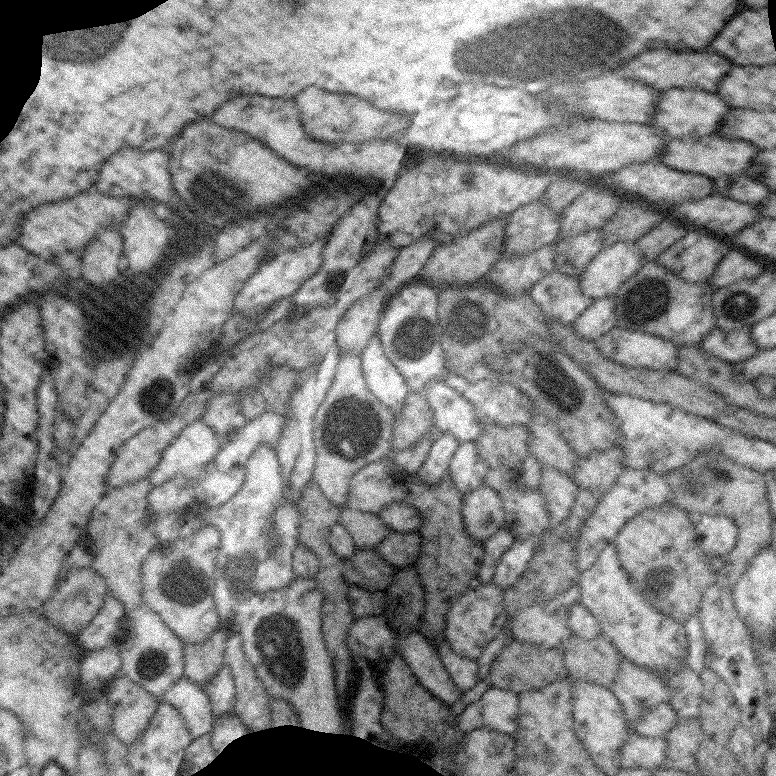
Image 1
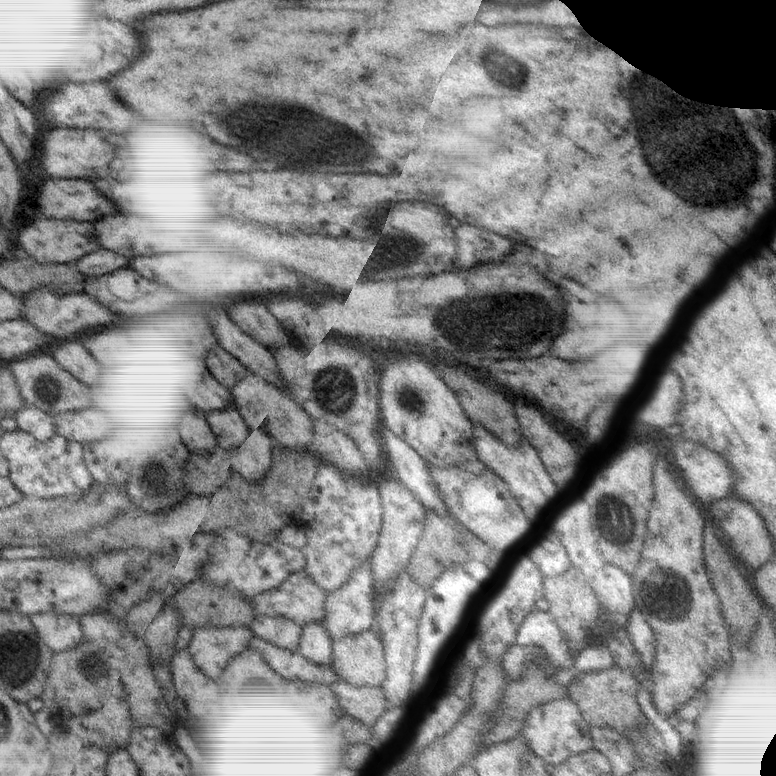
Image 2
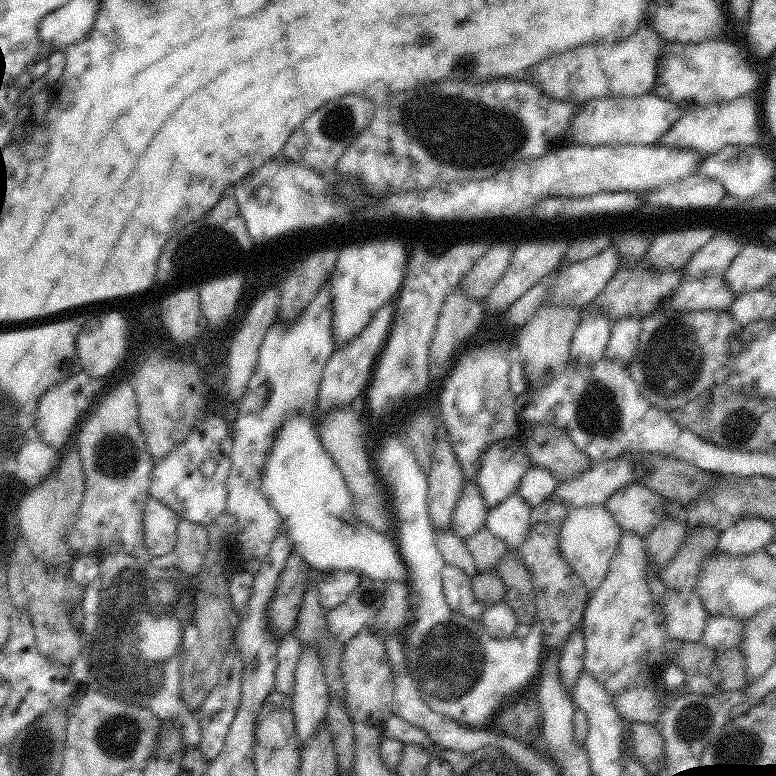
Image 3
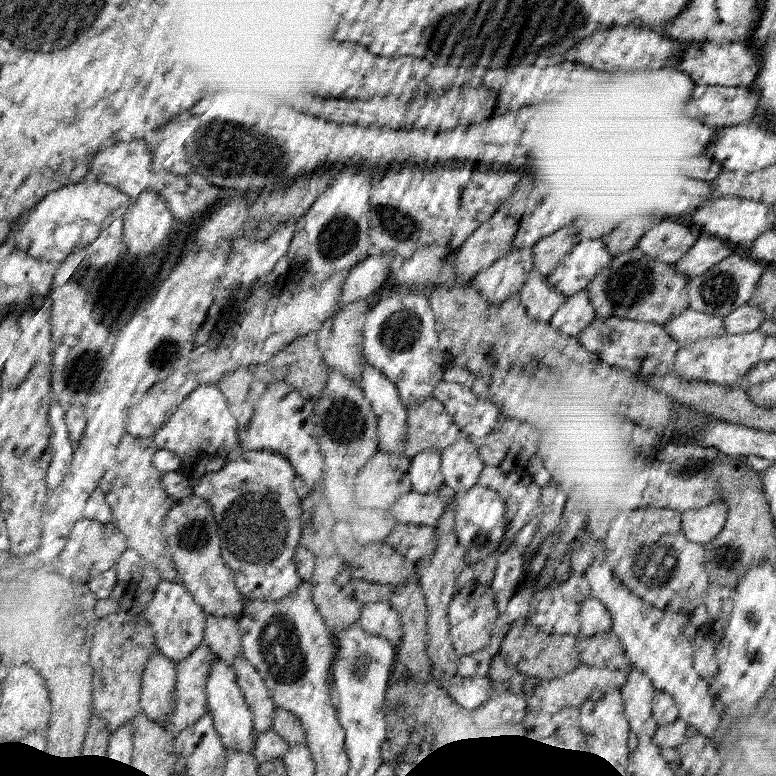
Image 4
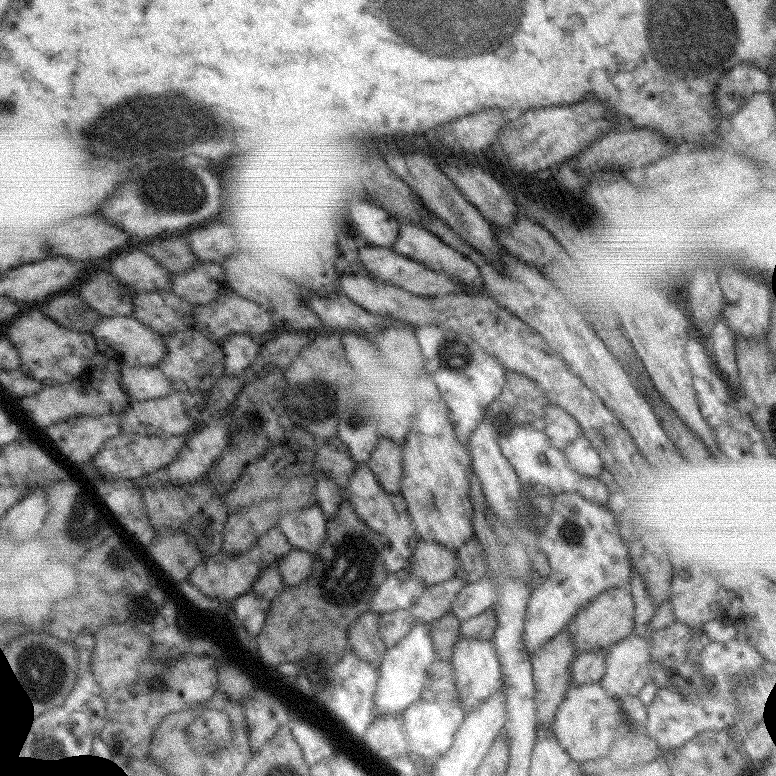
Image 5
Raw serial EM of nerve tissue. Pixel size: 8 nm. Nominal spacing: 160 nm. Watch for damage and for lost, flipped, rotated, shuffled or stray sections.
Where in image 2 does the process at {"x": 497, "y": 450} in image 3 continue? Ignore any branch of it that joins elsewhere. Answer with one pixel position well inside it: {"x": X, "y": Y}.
{"x": 350, "y": 610}

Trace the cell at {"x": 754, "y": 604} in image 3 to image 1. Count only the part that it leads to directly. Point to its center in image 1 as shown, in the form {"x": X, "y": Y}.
{"x": 658, "y": 550}

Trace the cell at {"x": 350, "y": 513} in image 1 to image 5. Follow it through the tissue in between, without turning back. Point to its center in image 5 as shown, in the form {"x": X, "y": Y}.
{"x": 435, "y": 601}

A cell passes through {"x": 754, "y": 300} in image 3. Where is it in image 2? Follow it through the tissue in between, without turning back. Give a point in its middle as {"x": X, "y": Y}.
{"x": 39, "y": 425}

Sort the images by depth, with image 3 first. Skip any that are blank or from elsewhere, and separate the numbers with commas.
3, 2, 4, 1, 5

